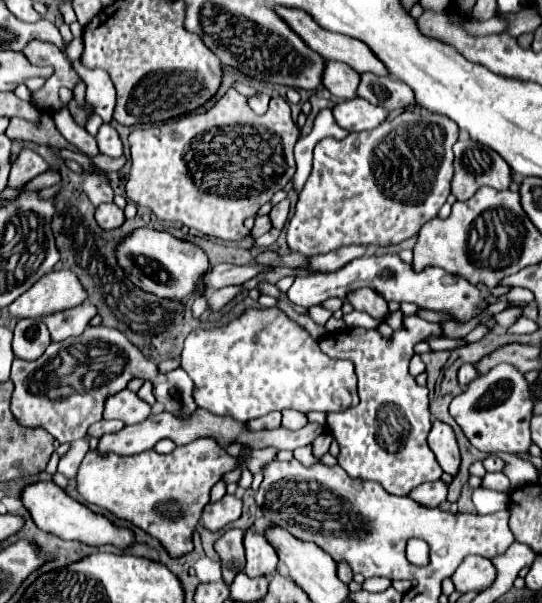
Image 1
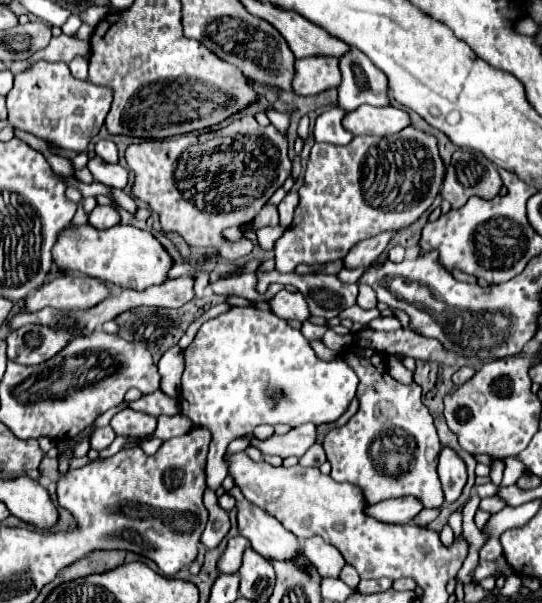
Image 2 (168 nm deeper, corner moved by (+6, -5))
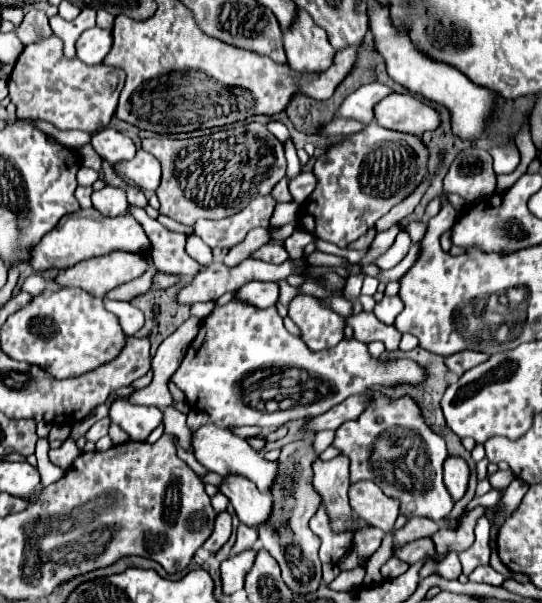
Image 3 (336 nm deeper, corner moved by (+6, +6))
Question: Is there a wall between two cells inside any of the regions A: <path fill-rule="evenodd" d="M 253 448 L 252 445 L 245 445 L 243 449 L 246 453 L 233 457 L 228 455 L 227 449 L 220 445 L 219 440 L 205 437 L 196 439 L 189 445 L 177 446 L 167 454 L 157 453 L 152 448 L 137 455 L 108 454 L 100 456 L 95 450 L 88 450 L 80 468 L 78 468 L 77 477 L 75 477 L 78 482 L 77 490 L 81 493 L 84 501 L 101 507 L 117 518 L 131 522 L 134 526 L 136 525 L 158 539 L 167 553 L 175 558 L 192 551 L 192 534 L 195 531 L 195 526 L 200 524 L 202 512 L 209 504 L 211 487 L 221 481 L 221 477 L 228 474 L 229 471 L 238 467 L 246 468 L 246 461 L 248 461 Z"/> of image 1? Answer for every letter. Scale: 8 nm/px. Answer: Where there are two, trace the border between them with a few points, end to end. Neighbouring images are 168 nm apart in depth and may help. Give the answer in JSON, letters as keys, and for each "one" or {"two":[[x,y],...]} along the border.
{"A":"one"}

